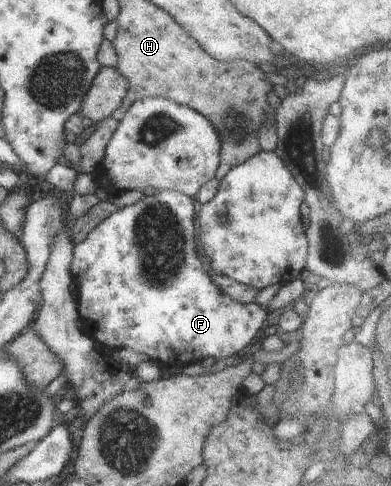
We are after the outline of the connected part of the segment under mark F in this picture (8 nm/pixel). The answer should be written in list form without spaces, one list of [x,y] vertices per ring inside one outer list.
[[[162,189],[158,195],[146,195],[140,202],[132,206],[122,207],[118,212],[111,214],[106,220],[98,224],[82,242],[73,246],[73,259],[69,269],[72,280],[76,284],[78,316],[84,323],[85,333],[98,342],[100,346],[106,349],[128,348],[128,350],[140,352],[148,360],[158,363],[158,366],[180,371],[185,364],[201,362],[209,356],[219,359],[241,354],[241,350],[250,343],[256,332],[266,326],[266,323],[272,318],[268,310],[262,308],[258,303],[236,302],[233,298],[222,294],[222,291],[212,282],[208,273],[204,271],[200,259],[198,259],[197,246],[194,243],[196,240],[196,228],[194,228],[196,214],[192,197],[175,190]]]

